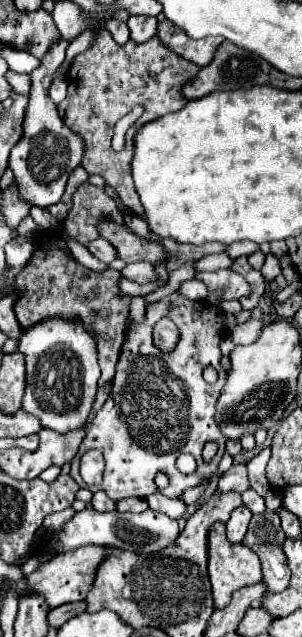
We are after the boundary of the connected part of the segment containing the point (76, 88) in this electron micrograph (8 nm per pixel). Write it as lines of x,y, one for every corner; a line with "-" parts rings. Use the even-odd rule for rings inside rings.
100,25
94,29
94,33
96,33
94,43
84,53
78,53
68,69
66,75
68,97
58,105
58,111
64,125
84,139
82,167
88,173
104,177
104,181
118,191
122,203
126,203
138,217
144,219
144,207
138,199
130,175
134,155
134,135
144,123
156,121
158,117
164,117
172,111
180,111
186,105
182,87
186,81
196,77
200,67
196,67
196,63
188,63
188,59
180,59
180,55
174,55
174,51
168,51
168,47
160,43
158,35
154,35
150,41
142,45
134,41
118,45
106,27
-
134,105
142,105
146,109
144,117
140,117
126,135
124,151
114,153
110,147
114,125

